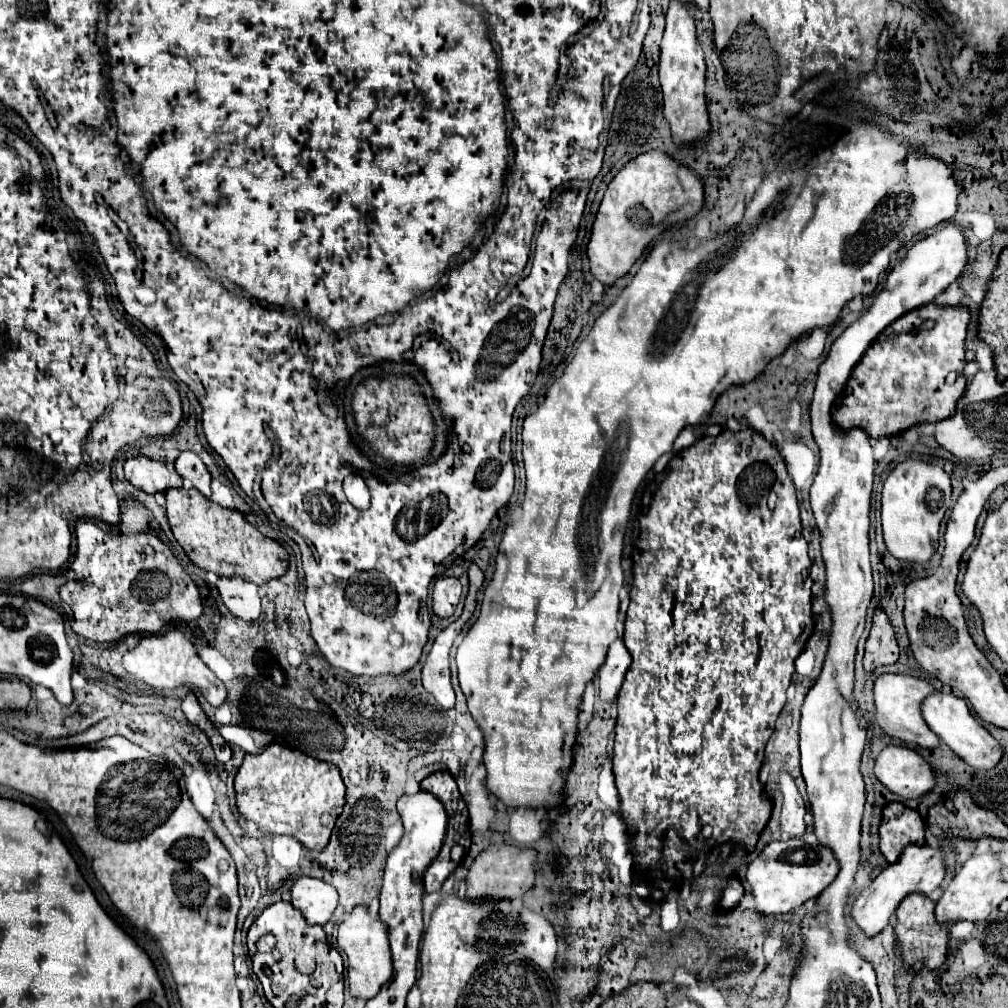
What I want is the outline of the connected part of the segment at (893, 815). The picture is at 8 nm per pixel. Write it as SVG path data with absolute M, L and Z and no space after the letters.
M889 802L883 808L883 818L881 818L881 826L879 826L879 838L881 838L881 854L885 856L885 860L897 862L901 850L907 844L921 844L925 838L925 820L923 816L901 804L901 802Z

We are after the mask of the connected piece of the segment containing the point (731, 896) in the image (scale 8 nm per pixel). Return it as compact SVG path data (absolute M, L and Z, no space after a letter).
M729 882L727 884L727 888L723 890L723 898L721 898L721 908L733 908L737 902L739 902L739 898L741 898L741 894L743 894L743 886L739 884L739 882Z

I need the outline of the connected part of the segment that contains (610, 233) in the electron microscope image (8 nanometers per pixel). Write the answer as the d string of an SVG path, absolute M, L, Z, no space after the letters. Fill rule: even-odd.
M649 150L629 160L609 182L595 216L593 234L587 244L591 272L605 286L625 276L641 252L651 244L655 230L645 226L671 226L691 218L703 206L703 178L689 166L677 162L665 150ZM677 214L677 216L669 216Z

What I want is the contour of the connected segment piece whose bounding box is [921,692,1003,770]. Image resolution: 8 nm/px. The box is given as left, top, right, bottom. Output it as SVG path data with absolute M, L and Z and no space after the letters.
M933 692L921 704L923 718L927 726L943 740L961 760L965 760L975 770L991 770L1003 756L999 742L981 726L981 722L971 714L967 702L949 692Z

